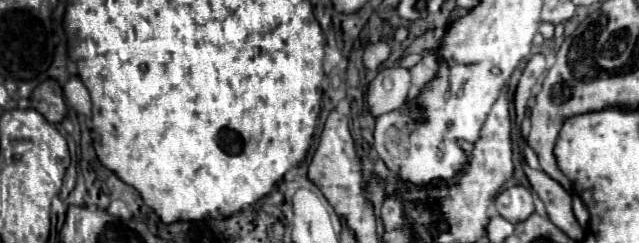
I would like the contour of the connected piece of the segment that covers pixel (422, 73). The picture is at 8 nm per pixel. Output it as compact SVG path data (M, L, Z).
M436 49L424 53L422 61L412 67L412 87L410 87L410 93L408 93L408 99L410 101L434 77L434 73L436 73Z

